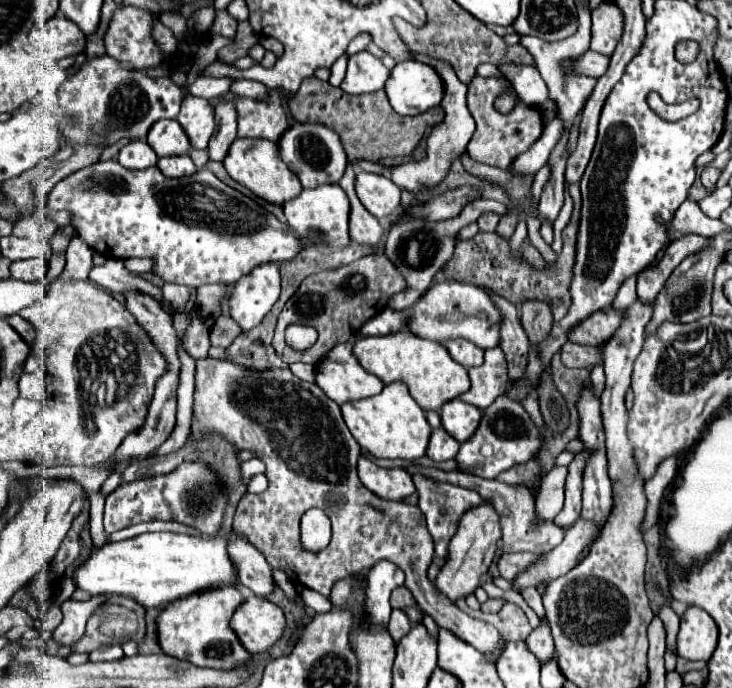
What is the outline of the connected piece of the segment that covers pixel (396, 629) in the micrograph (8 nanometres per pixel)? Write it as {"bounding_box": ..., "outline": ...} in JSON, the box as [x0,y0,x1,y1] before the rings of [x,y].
{"bounding_box":[389,610,411,644],"outline":[[[393,610],[391,620],[389,620],[389,634],[391,634],[391,638],[395,638],[395,644],[407,634],[407,630],[411,630],[407,616],[401,610]]]}

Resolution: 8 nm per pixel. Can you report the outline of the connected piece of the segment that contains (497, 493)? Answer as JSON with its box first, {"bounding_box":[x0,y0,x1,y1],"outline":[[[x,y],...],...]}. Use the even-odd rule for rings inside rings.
{"bounding_box":[407,466,565,554],"outline":[[[409,466],[407,472],[409,474],[421,472],[421,474],[431,476],[435,480],[441,480],[441,482],[451,482],[451,484],[457,484],[457,486],[463,486],[463,488],[471,488],[477,494],[481,494],[485,500],[493,500],[497,512],[501,512],[501,516],[503,516],[501,518],[501,524],[503,524],[503,552],[523,552],[523,550],[527,550],[527,552],[547,554],[563,540],[563,534],[565,534],[563,528],[555,526],[553,522],[539,522],[535,518],[535,500],[533,500],[533,496],[529,496],[529,490],[523,488],[523,486],[509,486],[509,484],[503,484],[499,480],[485,480],[485,478],[471,476],[471,474],[459,474],[457,470],[443,472],[443,470],[435,470],[435,468]]]}

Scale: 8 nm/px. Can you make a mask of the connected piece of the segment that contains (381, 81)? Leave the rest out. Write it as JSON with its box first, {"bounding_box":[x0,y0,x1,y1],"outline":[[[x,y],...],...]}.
{"bounding_box":[341,52,389,94],"outline":[[[357,52],[349,58],[347,74],[341,82],[341,88],[347,94],[365,94],[381,90],[387,82],[389,70],[381,64],[379,58],[369,52]]]}

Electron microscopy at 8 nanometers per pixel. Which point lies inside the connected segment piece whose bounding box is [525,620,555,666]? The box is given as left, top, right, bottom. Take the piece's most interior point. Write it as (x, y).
(540, 642)

